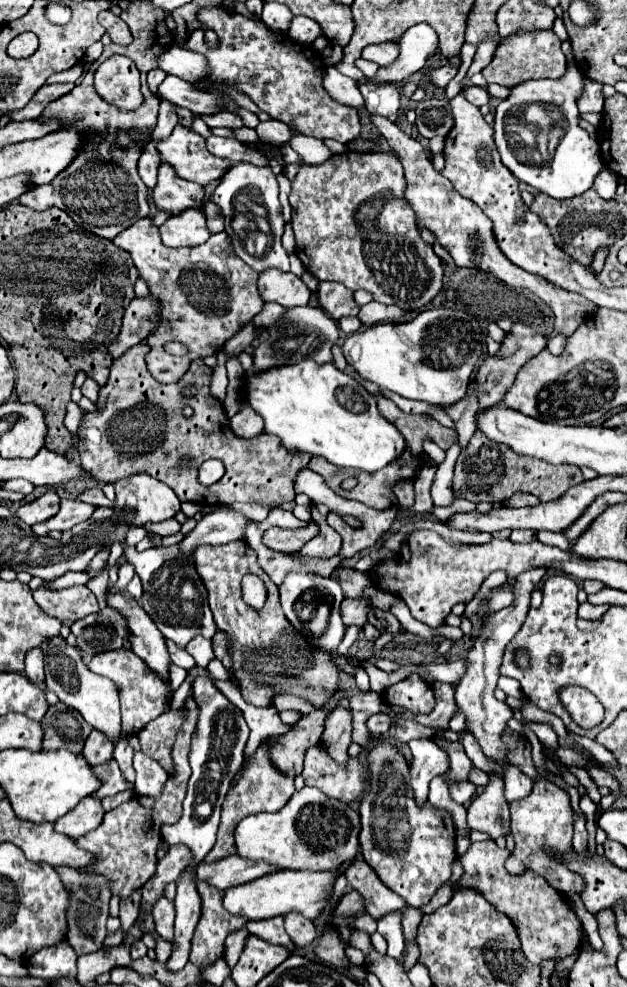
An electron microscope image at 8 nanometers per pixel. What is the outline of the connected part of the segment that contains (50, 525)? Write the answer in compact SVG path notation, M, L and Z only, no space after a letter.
M62 499L60 511L44 523L36 523L36 527L32 527L32 531L39 537L46 537L48 531L52 531L52 529L66 531L66 529L72 529L74 525L90 519L92 511L94 511L94 505L88 505L88 503L82 503L76 499Z

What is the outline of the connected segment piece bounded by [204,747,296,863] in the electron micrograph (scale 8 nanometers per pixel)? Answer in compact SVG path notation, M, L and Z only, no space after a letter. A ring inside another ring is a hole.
M264 747L258 749L258 753L254 757L250 757L248 765L246 765L246 771L242 775L242 779L236 783L234 789L228 791L224 803L222 803L222 819L220 819L220 829L218 829L218 839L216 839L216 845L212 847L212 851L204 857L208 863L212 861L218 861L218 859L224 859L228 855L234 855L234 829L236 825L248 817L248 815L254 815L254 813L260 813L260 811L280 811L280 807L284 807L284 803L288 803L288 799L292 799L294 795L294 779L292 777L286 777L282 773L278 773L272 763L270 763L270 757L266 753Z

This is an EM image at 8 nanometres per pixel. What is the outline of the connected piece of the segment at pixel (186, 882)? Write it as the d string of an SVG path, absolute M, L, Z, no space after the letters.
M184 875L182 879L178 879L176 885L178 885L178 893L174 899L176 943L172 945L172 955L166 961L166 967L170 971L180 971L186 965L188 953L190 953L190 939L192 939L194 927L200 919L200 895L196 891L192 875Z

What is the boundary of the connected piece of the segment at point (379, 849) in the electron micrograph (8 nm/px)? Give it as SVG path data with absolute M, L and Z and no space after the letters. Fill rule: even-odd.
M374 743L370 749L370 787L360 803L360 847L366 863L376 871L380 881L398 893L410 907L422 907L430 903L432 895L452 877L452 863L456 859L456 825L452 815L434 809L430 803L418 807L412 797L410 787L410 763L406 755L390 743Z

